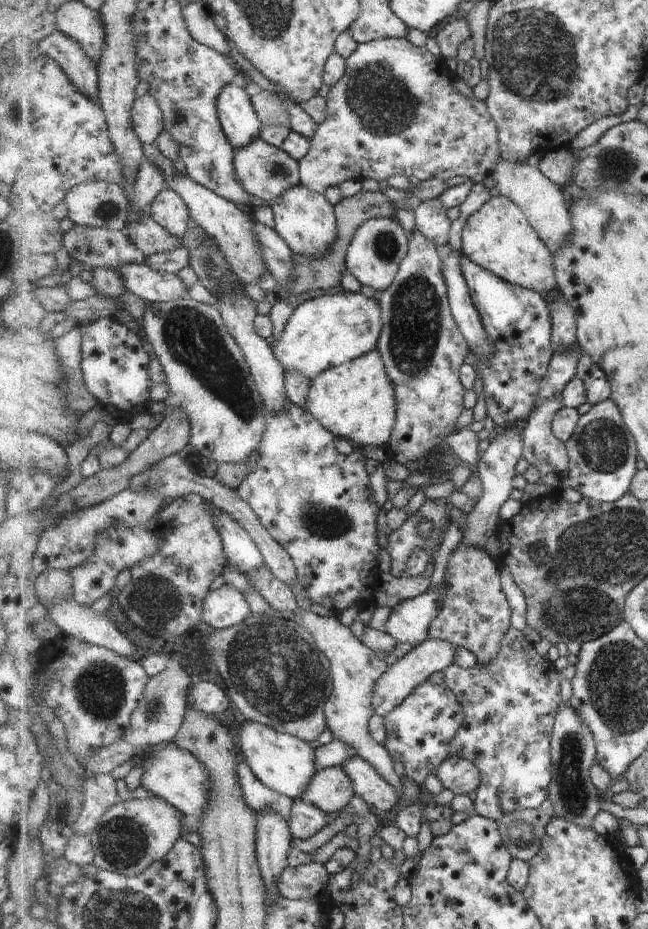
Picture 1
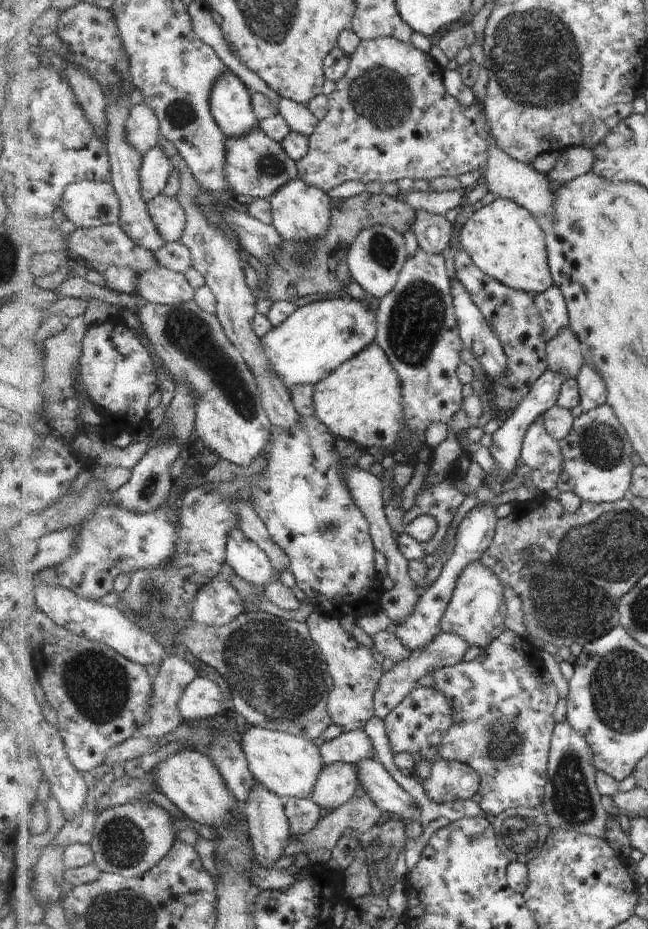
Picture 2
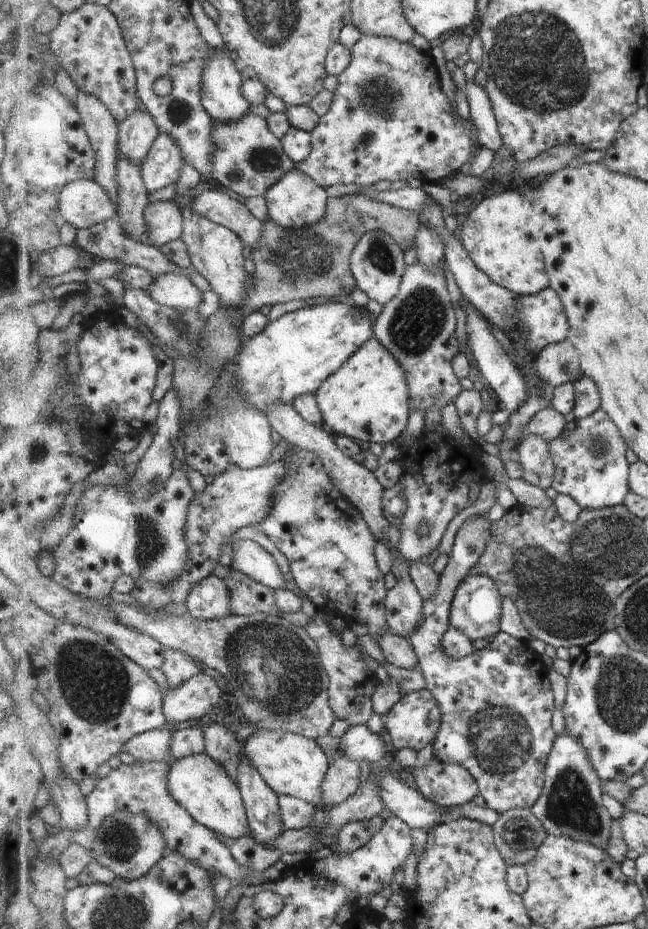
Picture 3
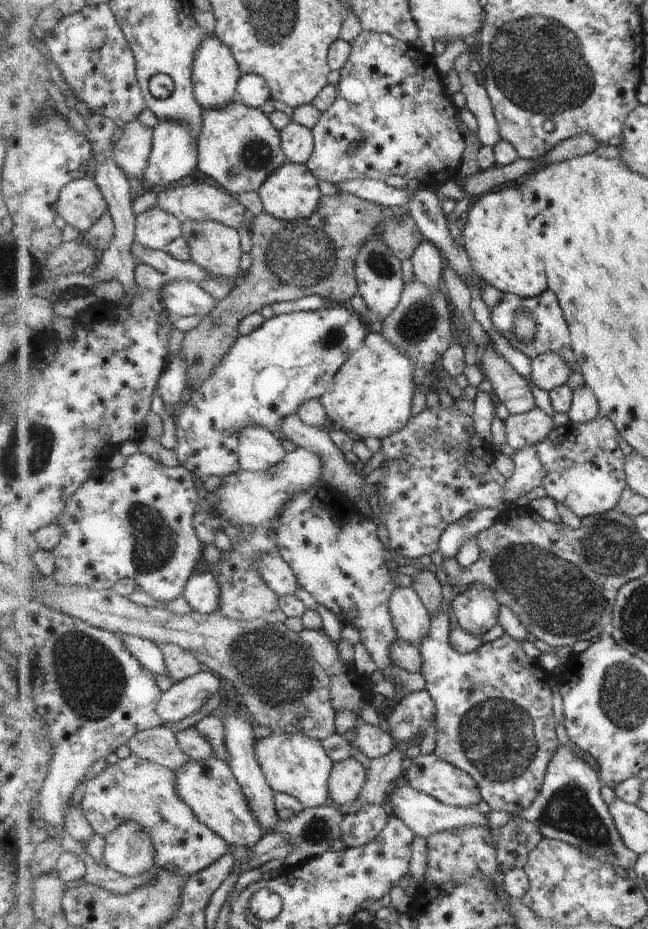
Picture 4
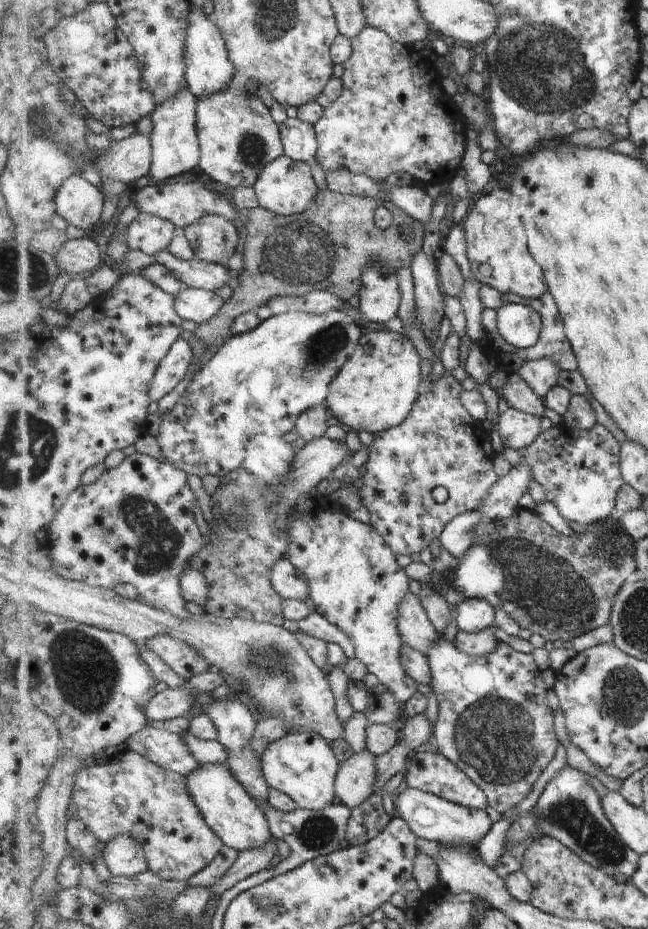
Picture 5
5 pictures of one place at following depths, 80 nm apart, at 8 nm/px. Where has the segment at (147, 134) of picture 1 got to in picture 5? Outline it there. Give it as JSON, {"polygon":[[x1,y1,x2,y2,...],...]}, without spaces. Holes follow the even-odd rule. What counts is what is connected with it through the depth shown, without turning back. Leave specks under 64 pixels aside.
{"polygon":[[135,132,115,142,98,160,101,176,115,177,125,184,145,178,152,170,152,140]]}

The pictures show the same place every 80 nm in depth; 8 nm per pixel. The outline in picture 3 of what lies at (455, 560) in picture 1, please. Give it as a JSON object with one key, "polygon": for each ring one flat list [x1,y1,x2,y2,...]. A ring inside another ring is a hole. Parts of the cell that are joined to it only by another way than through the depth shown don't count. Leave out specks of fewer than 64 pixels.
{"polygon":[[471,572,455,592,450,610,451,628,461,629,473,642,495,638,502,631,503,600,504,596,492,576]]}

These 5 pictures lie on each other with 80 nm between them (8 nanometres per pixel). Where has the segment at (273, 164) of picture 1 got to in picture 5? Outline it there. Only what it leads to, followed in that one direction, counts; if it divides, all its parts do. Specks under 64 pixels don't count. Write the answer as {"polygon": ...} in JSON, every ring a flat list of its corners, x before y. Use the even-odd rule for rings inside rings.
{"polygon":[[233,81,224,91,197,100,196,123,200,142,198,168,231,190,239,186,253,189,261,171,285,156,280,125,273,120,270,108,259,96,253,97,244,86,235,87]]}

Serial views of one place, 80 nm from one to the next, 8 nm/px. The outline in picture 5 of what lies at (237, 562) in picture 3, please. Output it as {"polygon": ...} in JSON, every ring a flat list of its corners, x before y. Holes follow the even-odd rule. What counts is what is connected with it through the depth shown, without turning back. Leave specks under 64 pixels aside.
{"polygon":[[287,558,279,559,273,564,269,578,273,583,273,588,284,599,303,601,310,596,309,585,304,575]]}

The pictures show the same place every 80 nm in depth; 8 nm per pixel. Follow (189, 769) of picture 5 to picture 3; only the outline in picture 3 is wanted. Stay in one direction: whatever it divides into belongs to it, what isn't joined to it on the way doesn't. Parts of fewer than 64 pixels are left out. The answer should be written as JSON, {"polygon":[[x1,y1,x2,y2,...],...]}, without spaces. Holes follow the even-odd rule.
{"polygon":[[163,727,134,736,123,747,123,753,133,755,137,761,165,761,170,764,175,760,170,756,172,734]]}

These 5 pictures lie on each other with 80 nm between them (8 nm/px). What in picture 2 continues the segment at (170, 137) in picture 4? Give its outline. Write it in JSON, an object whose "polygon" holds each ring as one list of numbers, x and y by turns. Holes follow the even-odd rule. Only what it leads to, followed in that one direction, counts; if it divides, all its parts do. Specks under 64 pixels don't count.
{"polygon":[[159,146,144,154,141,173,143,196,147,204,167,188,171,170,173,170,173,164,169,162,169,158]]}

